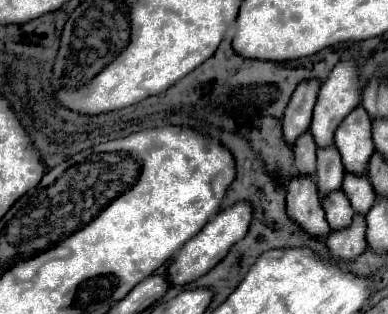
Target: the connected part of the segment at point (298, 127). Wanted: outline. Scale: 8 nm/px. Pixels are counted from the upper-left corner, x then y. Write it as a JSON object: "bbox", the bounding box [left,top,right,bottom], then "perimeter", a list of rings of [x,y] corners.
{"bbox":[283,80,319,148],"perimeter":[[[305,80],[297,86],[283,118],[283,138],[293,148],[297,138],[309,130],[313,106],[319,92],[319,80]]]}

